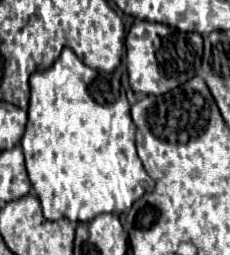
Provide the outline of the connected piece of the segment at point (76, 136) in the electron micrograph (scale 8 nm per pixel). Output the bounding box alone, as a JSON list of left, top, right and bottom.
[21,48,155,222]

